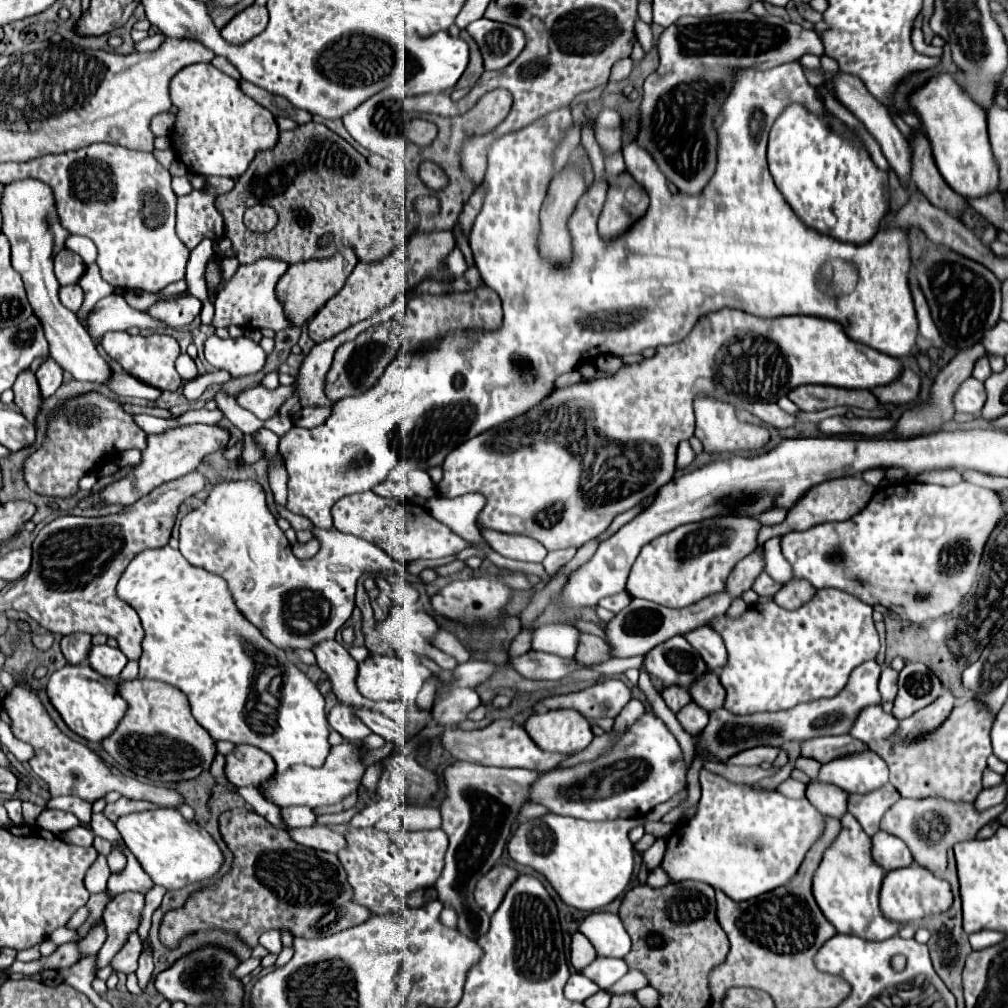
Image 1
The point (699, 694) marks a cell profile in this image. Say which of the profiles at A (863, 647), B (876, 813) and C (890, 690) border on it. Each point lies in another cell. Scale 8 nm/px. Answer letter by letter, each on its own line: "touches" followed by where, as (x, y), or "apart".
A: touches (723, 687)
B: apart
C: apart

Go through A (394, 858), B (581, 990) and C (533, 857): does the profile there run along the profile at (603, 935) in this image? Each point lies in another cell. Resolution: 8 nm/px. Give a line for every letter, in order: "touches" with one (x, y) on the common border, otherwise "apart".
A: apart
B: apart
C: touches (593, 911)

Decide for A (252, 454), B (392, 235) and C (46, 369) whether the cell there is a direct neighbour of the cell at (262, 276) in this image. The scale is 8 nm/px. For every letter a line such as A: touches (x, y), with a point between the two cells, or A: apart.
A: apart
B: touches (266, 257)
C: apart

